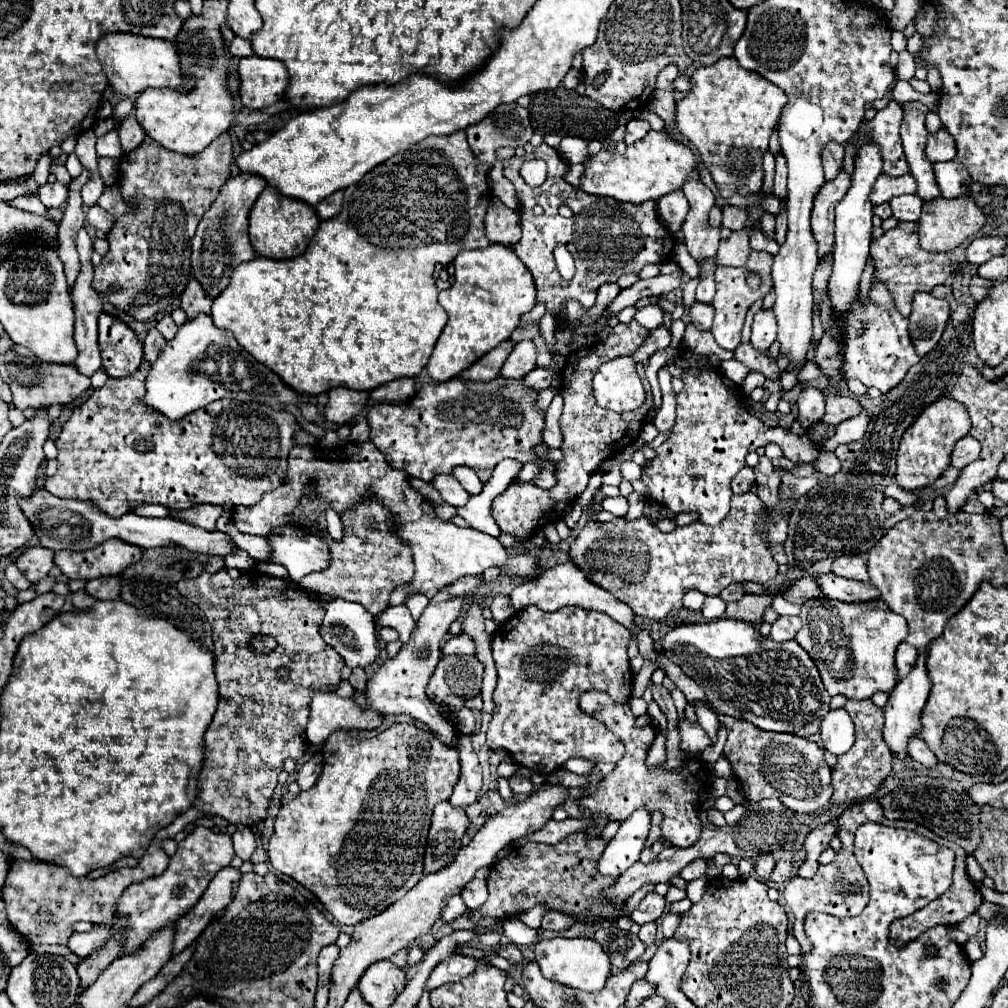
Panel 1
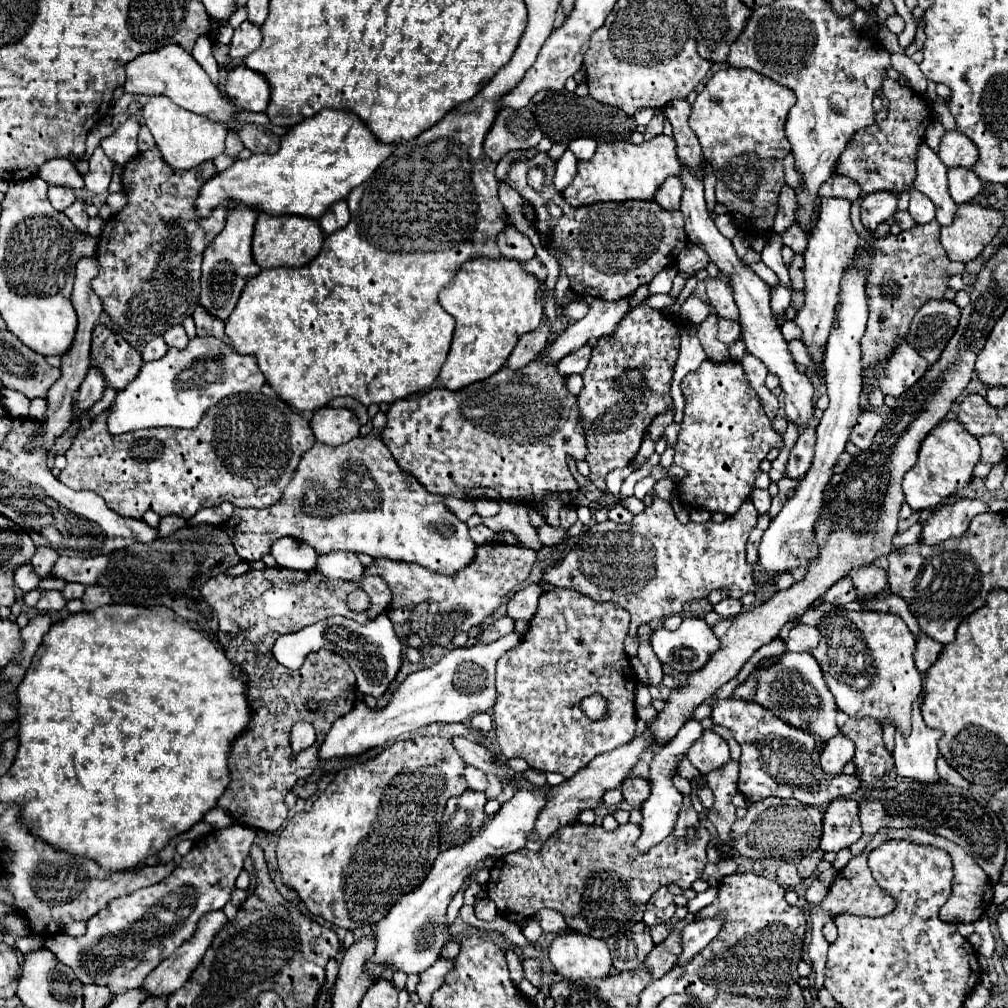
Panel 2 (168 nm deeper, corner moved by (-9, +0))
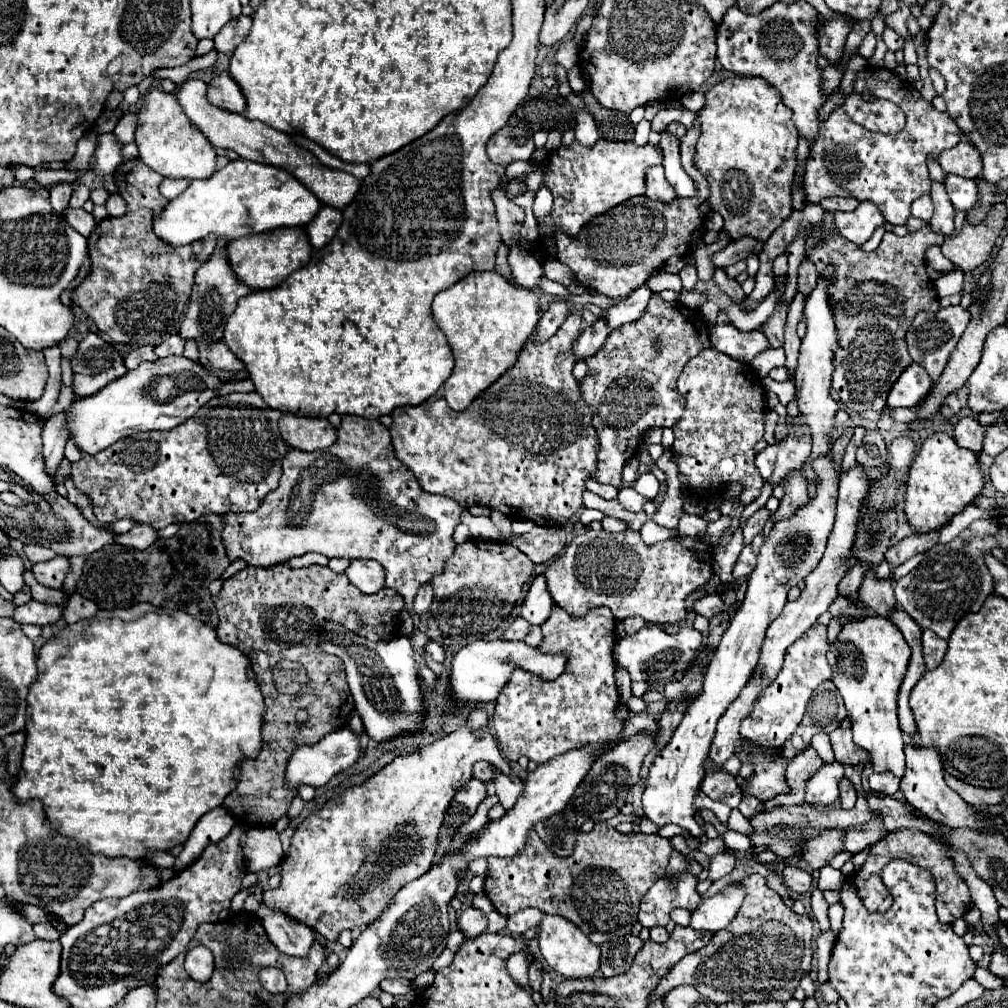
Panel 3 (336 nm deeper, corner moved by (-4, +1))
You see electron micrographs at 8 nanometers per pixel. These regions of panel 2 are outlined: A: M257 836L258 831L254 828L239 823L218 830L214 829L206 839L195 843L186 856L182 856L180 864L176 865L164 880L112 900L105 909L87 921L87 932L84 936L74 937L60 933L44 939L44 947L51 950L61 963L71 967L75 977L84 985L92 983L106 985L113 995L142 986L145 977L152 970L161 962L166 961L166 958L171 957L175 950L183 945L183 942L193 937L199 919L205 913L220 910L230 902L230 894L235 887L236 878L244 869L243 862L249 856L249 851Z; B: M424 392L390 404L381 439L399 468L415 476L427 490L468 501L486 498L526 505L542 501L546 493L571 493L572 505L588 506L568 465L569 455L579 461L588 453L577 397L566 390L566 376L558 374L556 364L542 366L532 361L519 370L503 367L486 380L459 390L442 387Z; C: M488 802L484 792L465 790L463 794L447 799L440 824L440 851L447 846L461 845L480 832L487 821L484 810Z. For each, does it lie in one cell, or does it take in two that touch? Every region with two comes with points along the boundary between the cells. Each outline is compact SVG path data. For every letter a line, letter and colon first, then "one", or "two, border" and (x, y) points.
A: one
B: one
C: one

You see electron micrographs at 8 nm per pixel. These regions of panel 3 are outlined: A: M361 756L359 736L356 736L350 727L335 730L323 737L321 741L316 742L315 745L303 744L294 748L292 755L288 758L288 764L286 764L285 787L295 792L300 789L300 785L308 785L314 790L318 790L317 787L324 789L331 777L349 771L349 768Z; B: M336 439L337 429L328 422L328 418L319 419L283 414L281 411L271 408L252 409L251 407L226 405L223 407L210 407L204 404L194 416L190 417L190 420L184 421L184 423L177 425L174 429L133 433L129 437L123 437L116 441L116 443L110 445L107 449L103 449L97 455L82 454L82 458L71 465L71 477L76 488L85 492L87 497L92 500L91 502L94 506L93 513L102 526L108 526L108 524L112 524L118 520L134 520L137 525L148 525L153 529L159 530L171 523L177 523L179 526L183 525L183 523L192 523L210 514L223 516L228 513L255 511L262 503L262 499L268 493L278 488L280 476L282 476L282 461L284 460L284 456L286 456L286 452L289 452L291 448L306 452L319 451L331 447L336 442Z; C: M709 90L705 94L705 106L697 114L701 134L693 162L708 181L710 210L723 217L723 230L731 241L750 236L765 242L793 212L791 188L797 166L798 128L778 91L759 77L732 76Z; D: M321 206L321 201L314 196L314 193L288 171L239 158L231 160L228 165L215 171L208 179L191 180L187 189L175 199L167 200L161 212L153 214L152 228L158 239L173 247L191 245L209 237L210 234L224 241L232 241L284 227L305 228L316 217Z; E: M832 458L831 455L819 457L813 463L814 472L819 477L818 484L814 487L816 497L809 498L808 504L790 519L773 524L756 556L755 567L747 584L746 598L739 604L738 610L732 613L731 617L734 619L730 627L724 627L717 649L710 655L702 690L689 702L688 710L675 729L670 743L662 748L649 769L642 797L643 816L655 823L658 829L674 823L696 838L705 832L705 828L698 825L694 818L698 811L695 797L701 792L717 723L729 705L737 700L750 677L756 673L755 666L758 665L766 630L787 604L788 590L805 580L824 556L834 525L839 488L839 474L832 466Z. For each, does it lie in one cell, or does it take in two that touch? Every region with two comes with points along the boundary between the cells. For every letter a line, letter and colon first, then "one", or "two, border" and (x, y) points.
A: one
B: two, border (283, 414), (277, 421), (277, 429), (281, 438), (291, 447)
C: one
D: one
E: one

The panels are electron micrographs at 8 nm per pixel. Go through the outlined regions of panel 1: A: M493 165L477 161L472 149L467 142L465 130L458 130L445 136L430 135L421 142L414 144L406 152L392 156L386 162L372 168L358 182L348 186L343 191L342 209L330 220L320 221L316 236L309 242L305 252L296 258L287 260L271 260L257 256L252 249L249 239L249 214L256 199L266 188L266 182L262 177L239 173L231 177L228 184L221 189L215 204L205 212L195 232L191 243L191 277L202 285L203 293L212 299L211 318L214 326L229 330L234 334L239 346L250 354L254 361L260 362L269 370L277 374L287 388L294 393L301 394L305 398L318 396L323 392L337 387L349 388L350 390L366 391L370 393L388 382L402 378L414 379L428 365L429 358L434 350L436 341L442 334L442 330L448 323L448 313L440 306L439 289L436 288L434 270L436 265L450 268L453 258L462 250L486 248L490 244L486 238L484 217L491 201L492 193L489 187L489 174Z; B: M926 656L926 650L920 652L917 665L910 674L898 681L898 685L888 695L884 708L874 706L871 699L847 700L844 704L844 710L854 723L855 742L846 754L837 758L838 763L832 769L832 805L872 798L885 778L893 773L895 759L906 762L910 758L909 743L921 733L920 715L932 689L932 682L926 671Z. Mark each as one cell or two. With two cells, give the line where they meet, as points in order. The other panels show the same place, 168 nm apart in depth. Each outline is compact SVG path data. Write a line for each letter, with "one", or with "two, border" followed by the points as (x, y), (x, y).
A: two, border (256, 254), (233, 271), (229, 277), (228, 284), (212, 300)
B: two, border (883, 708), (884, 719), (881, 738), (895, 758)

